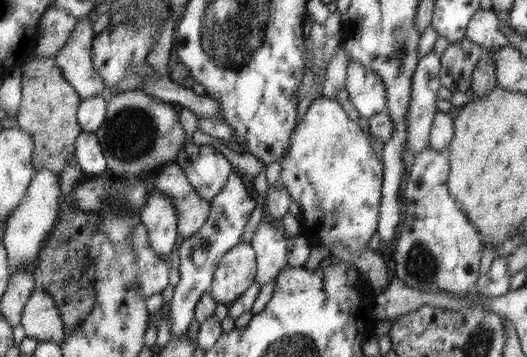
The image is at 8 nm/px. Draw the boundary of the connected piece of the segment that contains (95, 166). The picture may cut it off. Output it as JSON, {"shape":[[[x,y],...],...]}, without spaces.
{"shape":[[[81,133],[79,139],[76,140],[75,159],[79,163],[82,173],[99,175],[107,171],[105,169],[106,157],[95,133]]]}

